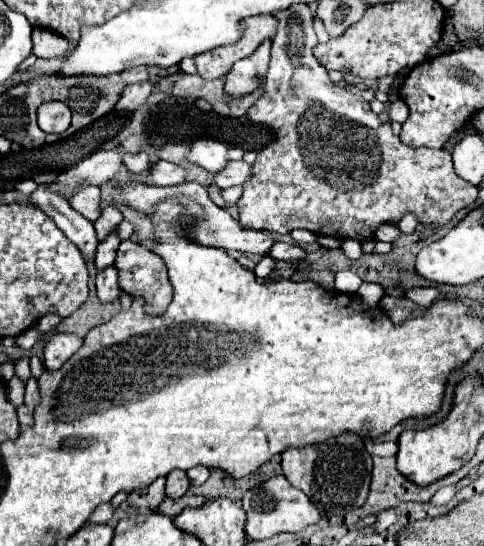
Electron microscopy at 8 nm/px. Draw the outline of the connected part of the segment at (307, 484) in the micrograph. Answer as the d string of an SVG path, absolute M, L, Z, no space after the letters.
M339 435L311 447L291 447L281 453L281 467L287 481L305 491L321 515L347 513L359 509L369 497L371 483L371 455L365 453L365 443L357 435Z

